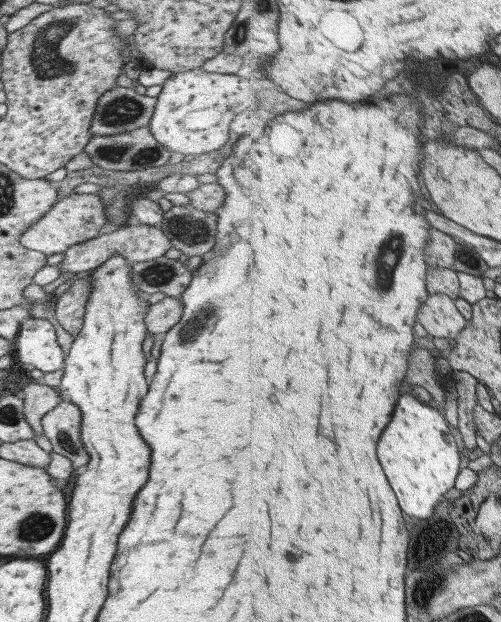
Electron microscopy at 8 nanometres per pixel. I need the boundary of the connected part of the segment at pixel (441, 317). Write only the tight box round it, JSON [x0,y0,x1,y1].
[419,293,471,339]

